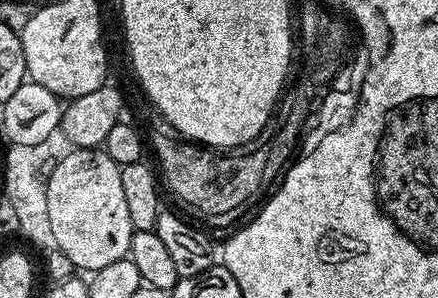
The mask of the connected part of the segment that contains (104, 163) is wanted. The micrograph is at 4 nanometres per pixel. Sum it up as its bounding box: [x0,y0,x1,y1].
[47,149,135,273]

